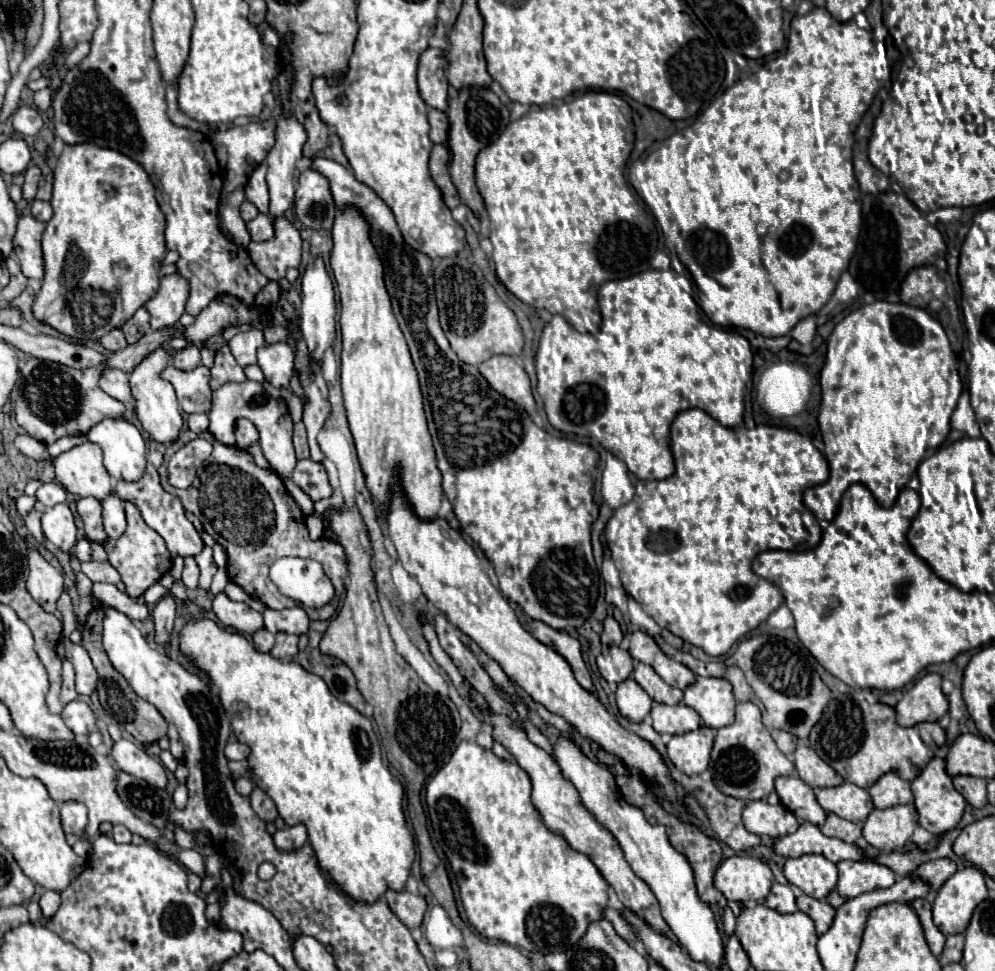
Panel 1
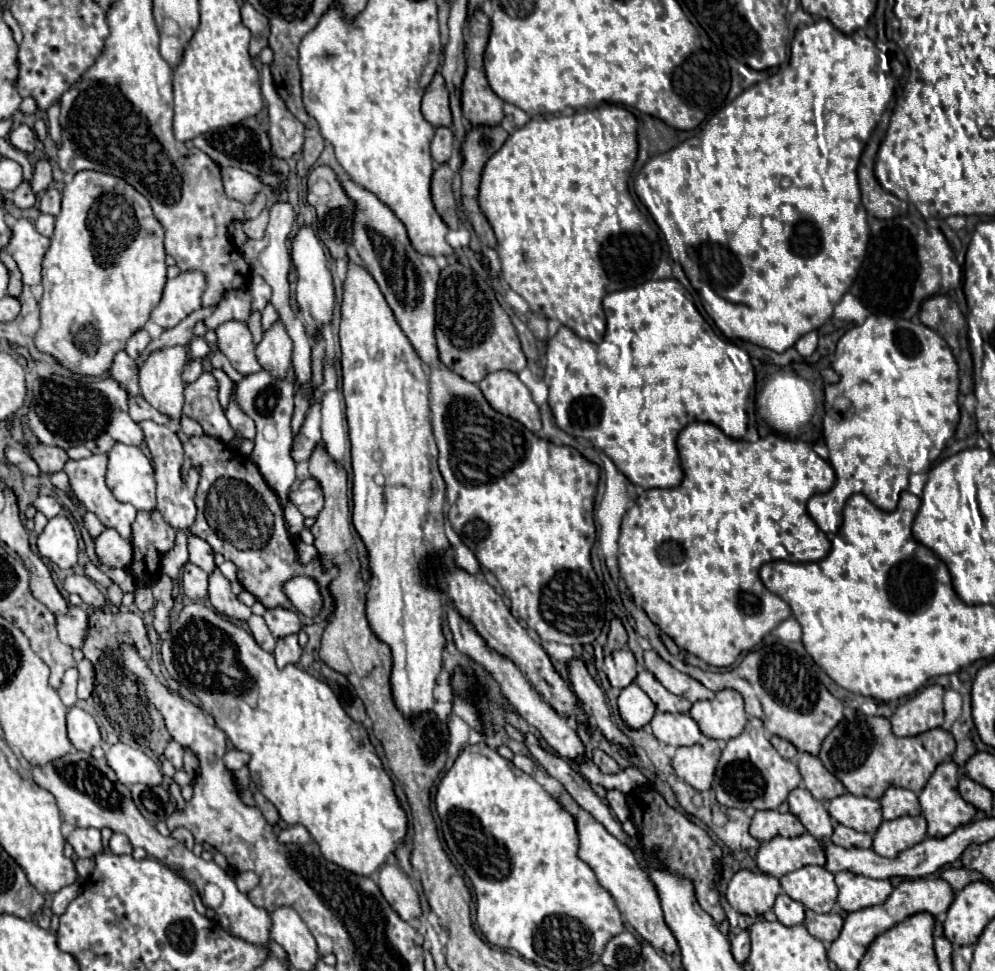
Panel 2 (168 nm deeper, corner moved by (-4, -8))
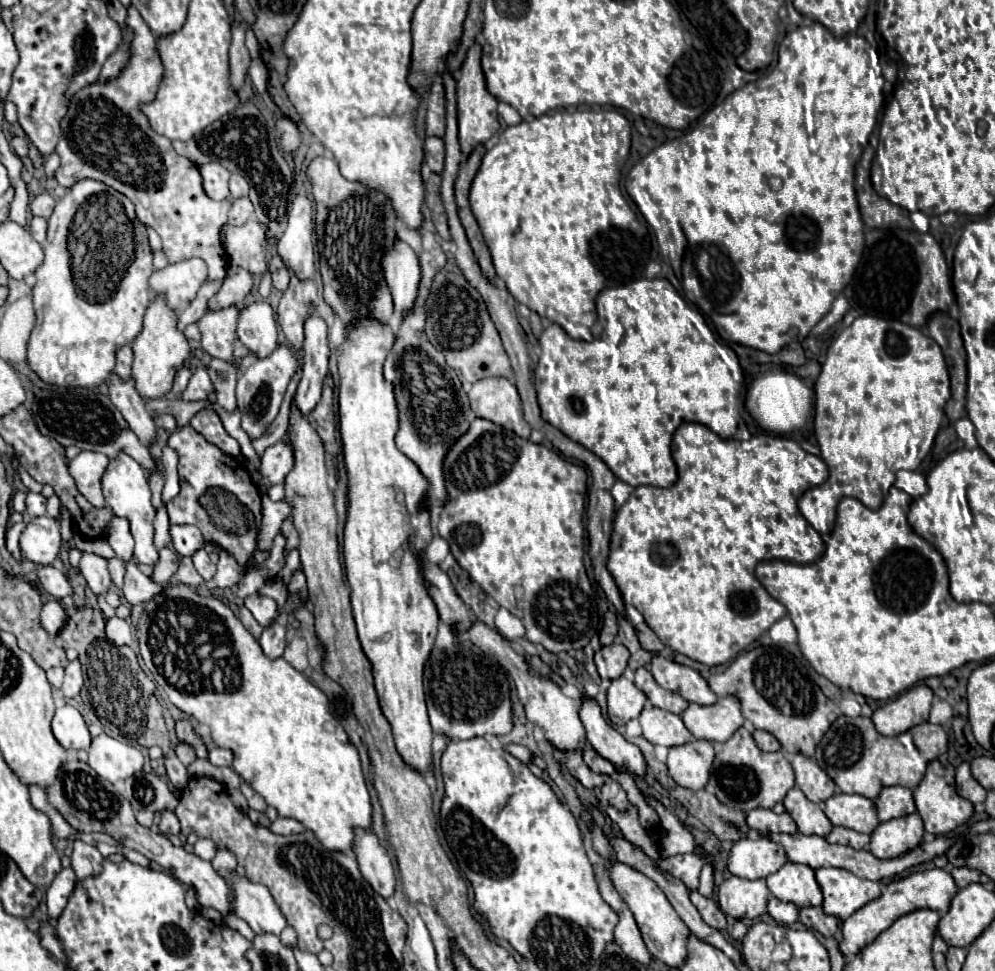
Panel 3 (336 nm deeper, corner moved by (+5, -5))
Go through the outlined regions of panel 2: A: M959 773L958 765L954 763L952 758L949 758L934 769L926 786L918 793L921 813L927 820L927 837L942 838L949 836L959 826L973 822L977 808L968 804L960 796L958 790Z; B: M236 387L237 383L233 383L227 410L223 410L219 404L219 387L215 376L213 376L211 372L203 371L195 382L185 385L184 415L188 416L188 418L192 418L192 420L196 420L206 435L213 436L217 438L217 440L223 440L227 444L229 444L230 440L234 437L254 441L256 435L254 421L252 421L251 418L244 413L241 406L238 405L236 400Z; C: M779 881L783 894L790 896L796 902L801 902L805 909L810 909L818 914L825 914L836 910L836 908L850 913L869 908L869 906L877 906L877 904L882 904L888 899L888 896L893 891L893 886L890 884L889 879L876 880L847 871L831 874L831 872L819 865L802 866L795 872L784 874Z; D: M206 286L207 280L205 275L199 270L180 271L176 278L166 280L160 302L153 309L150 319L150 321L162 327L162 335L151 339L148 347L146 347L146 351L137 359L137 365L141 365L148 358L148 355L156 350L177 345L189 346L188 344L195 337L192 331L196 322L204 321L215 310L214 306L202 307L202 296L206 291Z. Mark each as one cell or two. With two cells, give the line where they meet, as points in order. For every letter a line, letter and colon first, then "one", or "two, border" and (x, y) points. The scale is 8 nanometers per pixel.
A: one
B: two, border (225, 410), (224, 415), (236, 436)
C: two, border (834, 874), (835, 886), (837, 888), (837, 907)
D: two, border (201, 307), (192, 311), (171, 327), (163, 329)

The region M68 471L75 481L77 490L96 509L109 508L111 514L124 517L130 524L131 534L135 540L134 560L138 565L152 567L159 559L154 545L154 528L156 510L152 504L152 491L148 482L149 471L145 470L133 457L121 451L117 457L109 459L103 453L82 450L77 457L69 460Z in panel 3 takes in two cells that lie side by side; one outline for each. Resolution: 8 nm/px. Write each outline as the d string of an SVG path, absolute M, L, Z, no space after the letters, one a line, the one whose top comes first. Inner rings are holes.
M82 450L68 463L68 471L77 490L96 509L107 507L102 492L102 478L109 461L109 457L103 453Z
M121 451L108 463L102 478L102 492L110 513L124 517L130 524L131 534L135 540L134 560L138 565L152 567L157 564L159 555L154 545L153 520L155 520L156 510L152 504L148 474L149 471L145 470L138 461Z

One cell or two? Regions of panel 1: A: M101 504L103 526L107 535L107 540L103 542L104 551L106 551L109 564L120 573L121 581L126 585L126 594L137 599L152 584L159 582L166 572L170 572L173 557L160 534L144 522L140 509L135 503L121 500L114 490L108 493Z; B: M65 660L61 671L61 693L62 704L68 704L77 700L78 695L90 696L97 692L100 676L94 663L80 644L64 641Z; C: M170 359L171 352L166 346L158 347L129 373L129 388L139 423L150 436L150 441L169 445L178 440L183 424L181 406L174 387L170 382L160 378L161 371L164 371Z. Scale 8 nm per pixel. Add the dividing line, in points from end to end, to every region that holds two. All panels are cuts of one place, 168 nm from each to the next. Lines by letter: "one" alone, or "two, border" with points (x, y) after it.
A: two, border (125, 501), (124, 515), (126, 526), (119, 536), (114, 538), (111, 536), (107, 537)
B: two, border (66, 659), (72, 664), (74, 687), (78, 694)
C: one

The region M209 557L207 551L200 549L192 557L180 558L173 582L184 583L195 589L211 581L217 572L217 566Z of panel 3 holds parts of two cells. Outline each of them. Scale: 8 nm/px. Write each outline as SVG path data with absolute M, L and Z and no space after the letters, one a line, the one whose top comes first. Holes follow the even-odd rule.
M200 549L191 557L195 569L203 577L205 583L211 581L215 576L215 572L217 572L216 564L212 563L209 557L209 554L204 549Z
M191 557L180 558L180 563L173 576L173 582L184 583L184 585L194 589L205 584L203 577L195 569Z

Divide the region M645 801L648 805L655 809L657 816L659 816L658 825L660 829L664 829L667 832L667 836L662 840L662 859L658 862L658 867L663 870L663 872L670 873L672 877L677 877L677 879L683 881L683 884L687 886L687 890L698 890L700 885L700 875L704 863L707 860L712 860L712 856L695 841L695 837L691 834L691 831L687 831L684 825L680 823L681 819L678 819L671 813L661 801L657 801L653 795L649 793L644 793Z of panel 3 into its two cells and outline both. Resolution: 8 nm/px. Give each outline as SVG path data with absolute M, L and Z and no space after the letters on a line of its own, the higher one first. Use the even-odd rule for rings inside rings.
M644 793L645 801L648 805L655 809L657 816L659 816L658 825L660 829L667 832L667 836L662 840L662 859L668 858L672 855L696 853L703 856L708 856L708 852L695 841L695 837L691 831L687 831L684 825L671 813L661 801L657 801L653 795Z
M696 853L677 854L661 859L658 862L658 867L663 872L670 873L672 877L677 877L677 879L683 881L687 890L698 890L701 870L707 860L711 861L712 856L703 856Z

